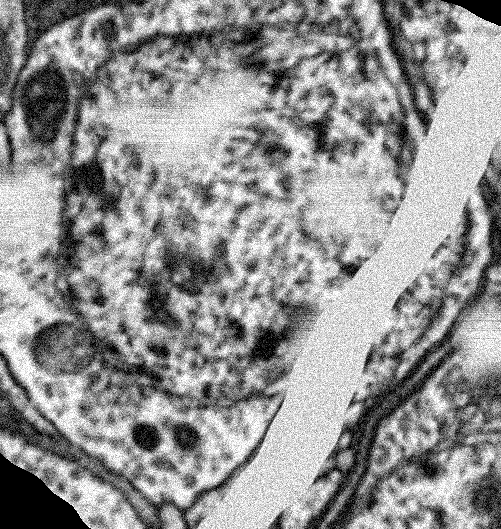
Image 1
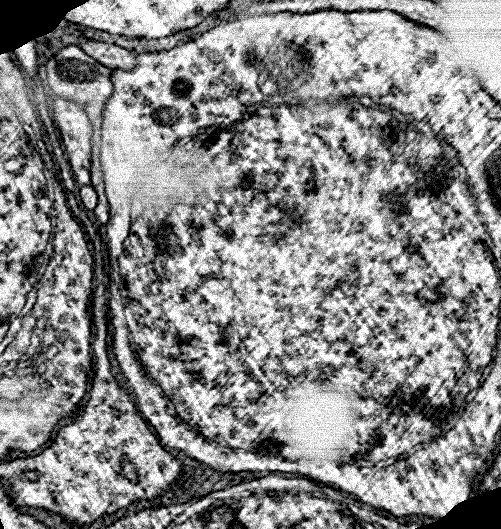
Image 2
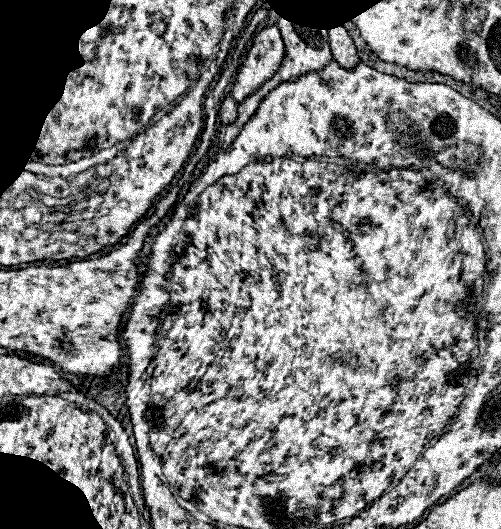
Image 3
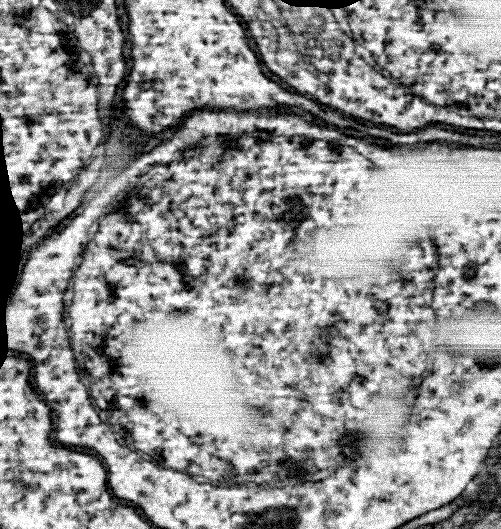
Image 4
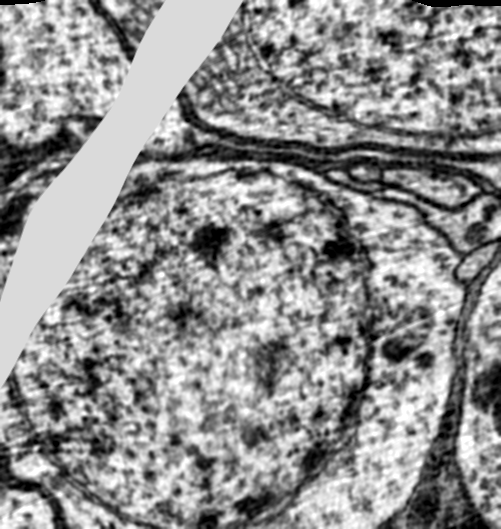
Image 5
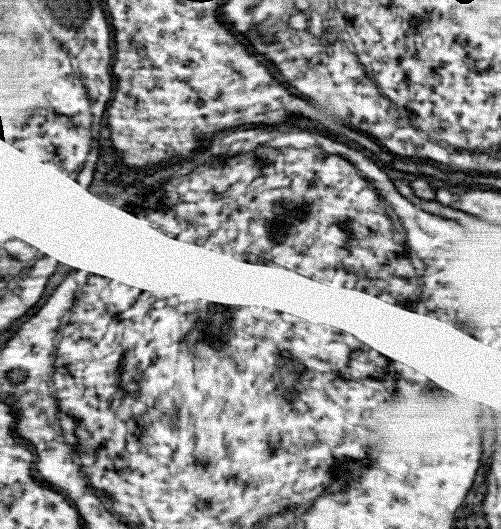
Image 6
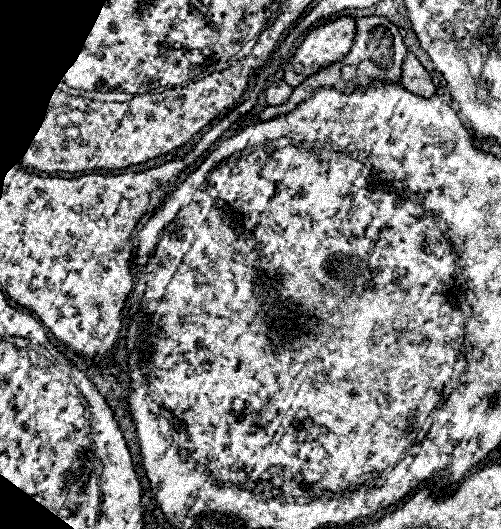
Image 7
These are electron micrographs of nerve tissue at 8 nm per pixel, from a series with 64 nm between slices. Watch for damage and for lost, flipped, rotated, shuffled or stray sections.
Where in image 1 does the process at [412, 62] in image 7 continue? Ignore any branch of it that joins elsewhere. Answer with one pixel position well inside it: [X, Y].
[170, 517]

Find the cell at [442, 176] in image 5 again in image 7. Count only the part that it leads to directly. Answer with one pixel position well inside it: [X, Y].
[323, 46]

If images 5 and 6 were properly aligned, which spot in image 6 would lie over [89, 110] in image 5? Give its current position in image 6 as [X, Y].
[204, 118]

